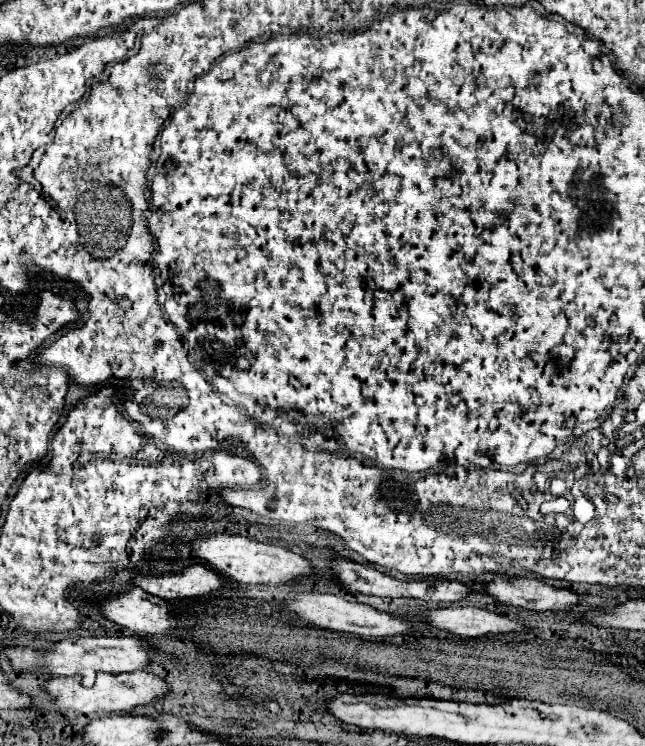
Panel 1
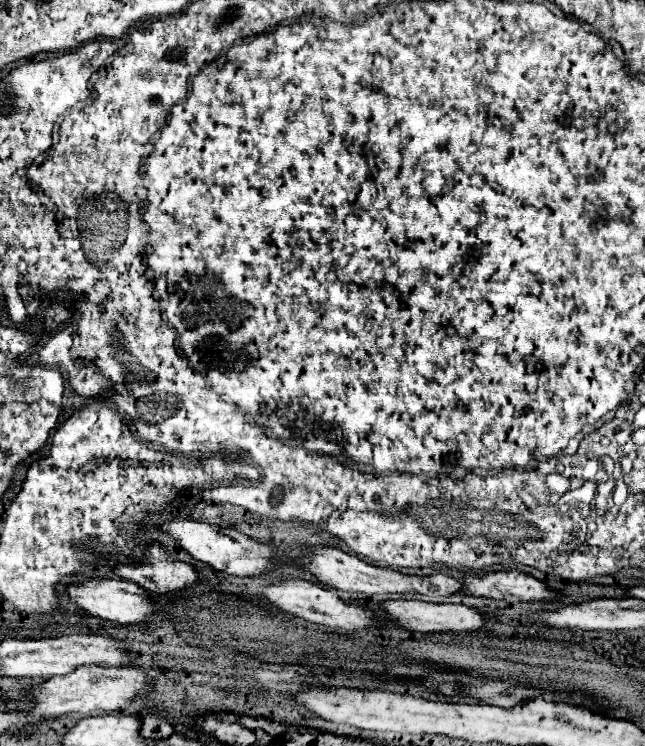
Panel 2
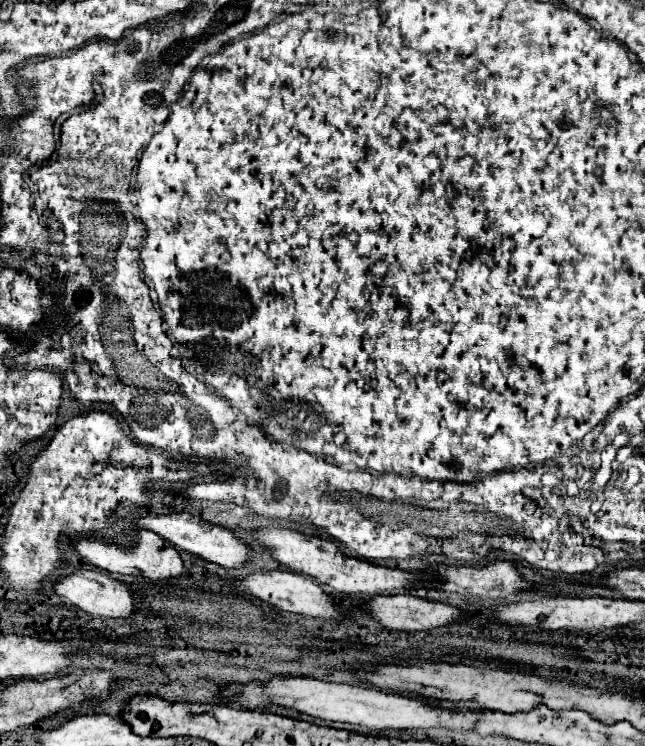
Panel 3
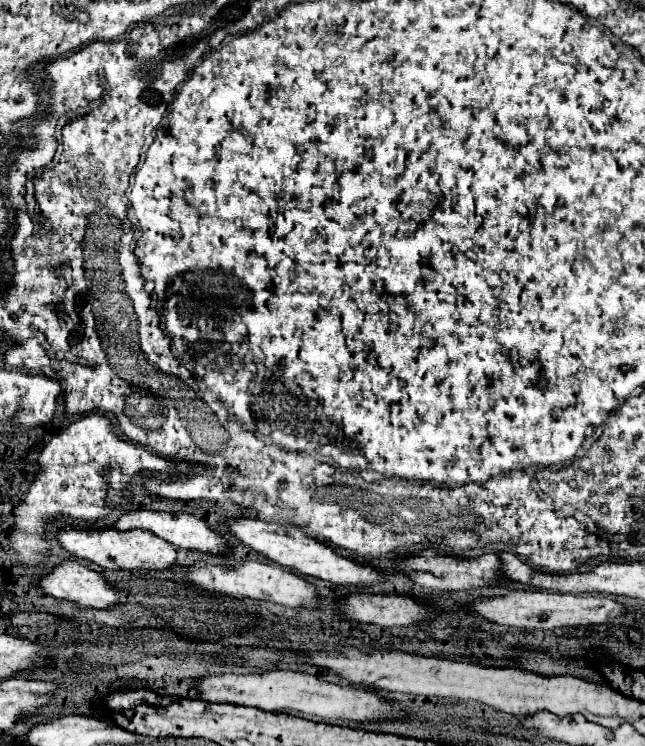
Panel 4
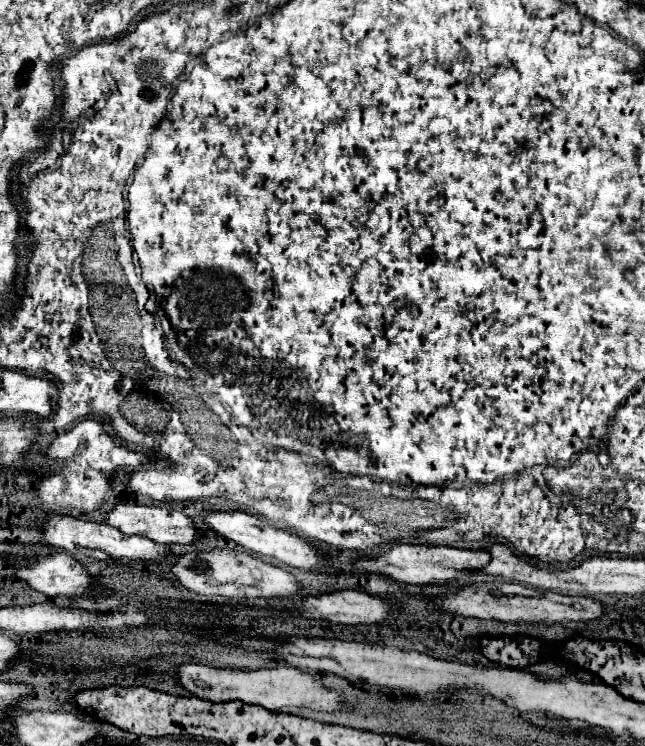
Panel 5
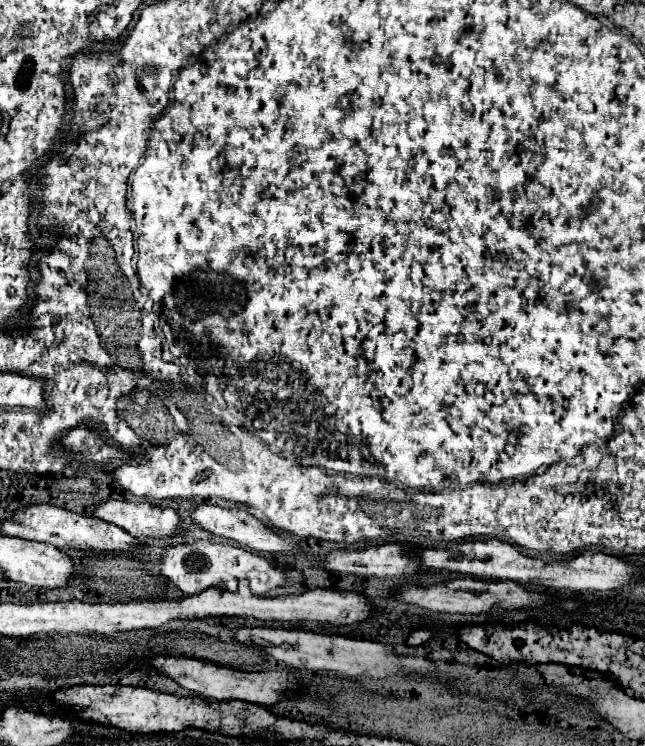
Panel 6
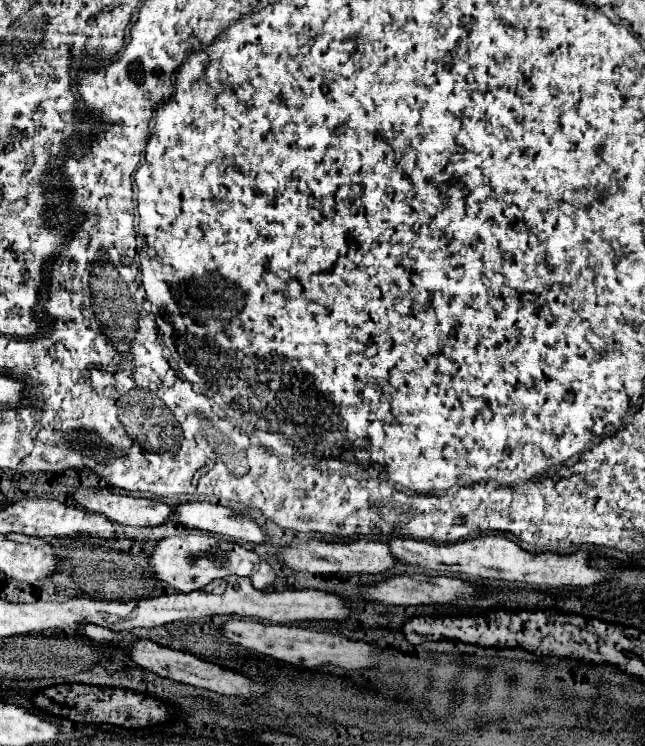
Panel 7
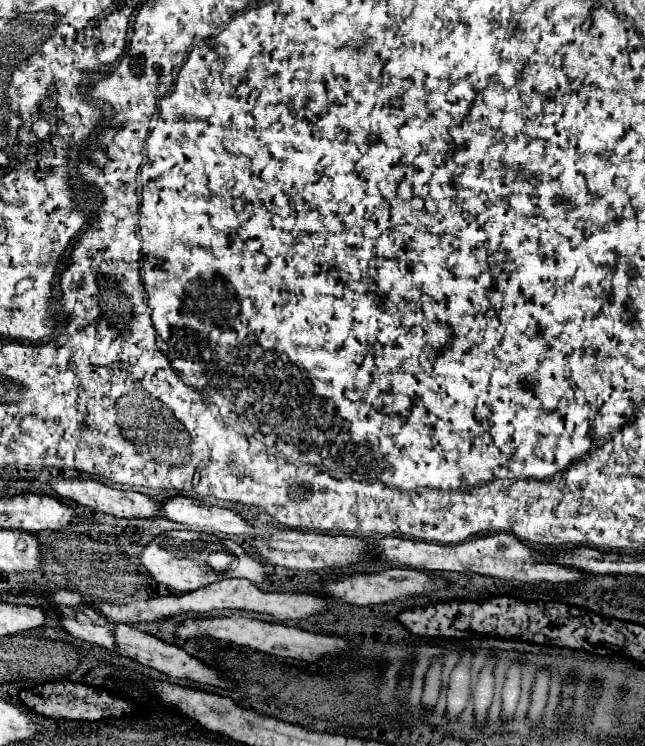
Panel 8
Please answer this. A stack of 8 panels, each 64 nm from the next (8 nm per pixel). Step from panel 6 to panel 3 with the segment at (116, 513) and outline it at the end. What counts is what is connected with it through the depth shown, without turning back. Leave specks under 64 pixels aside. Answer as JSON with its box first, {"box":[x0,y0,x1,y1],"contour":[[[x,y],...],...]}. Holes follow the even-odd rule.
{"box":[136,512,248,568],"contour":[[[182,512],[182,514],[148,514],[148,516],[138,518],[136,526],[144,528],[144,530],[152,530],[154,534],[158,534],[164,540],[168,540],[170,544],[174,544],[176,548],[182,548],[204,560],[216,562],[224,568],[242,568],[248,560],[248,550],[246,550],[244,540],[236,538],[232,532],[228,532],[220,526],[214,526],[214,524],[210,524],[198,516],[186,514],[186,512]]]}

